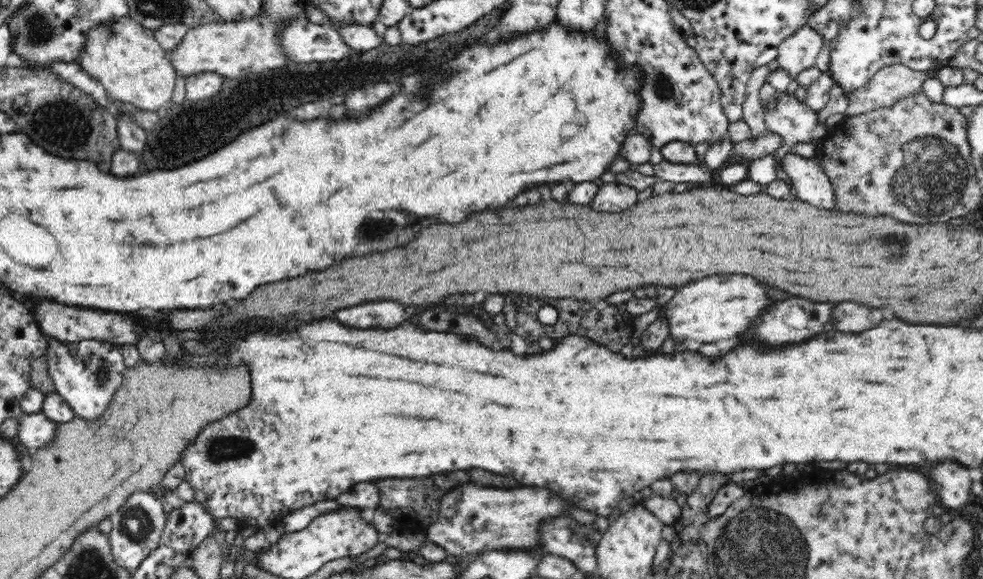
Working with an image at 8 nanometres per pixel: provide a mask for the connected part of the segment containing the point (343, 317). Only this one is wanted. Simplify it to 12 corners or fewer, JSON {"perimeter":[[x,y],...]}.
{"perimeter":[[374,300],[336,310],[354,328],[394,328],[406,320],[400,302]]}

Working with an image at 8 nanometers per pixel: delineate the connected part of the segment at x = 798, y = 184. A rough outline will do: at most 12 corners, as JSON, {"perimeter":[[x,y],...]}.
{"perimeter":[[788,153],[783,168],[798,199],[836,207],[832,179],[816,158]]}

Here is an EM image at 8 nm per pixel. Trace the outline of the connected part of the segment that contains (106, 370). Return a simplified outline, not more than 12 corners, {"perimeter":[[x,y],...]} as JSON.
{"perimeter":[[53,341],[50,377],[96,422],[124,382],[118,348]]}

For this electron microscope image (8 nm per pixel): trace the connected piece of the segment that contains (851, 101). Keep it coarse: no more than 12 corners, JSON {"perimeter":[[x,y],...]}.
{"perimeter":[[881,68],[847,96],[846,117],[890,108],[938,70]]}

